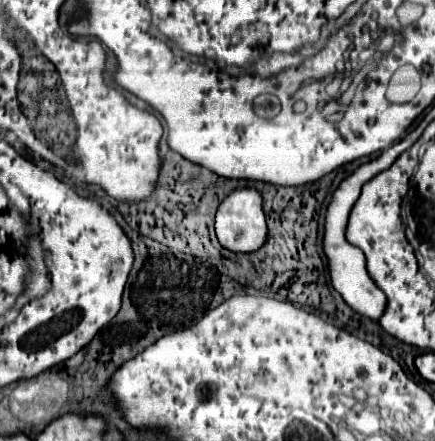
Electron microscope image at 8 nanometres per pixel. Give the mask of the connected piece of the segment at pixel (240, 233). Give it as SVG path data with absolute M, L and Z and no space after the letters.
M236 189L220 203L216 213L216 237L220 245L232 253L256 253L266 245L268 225L262 211L262 197L256 189Z

